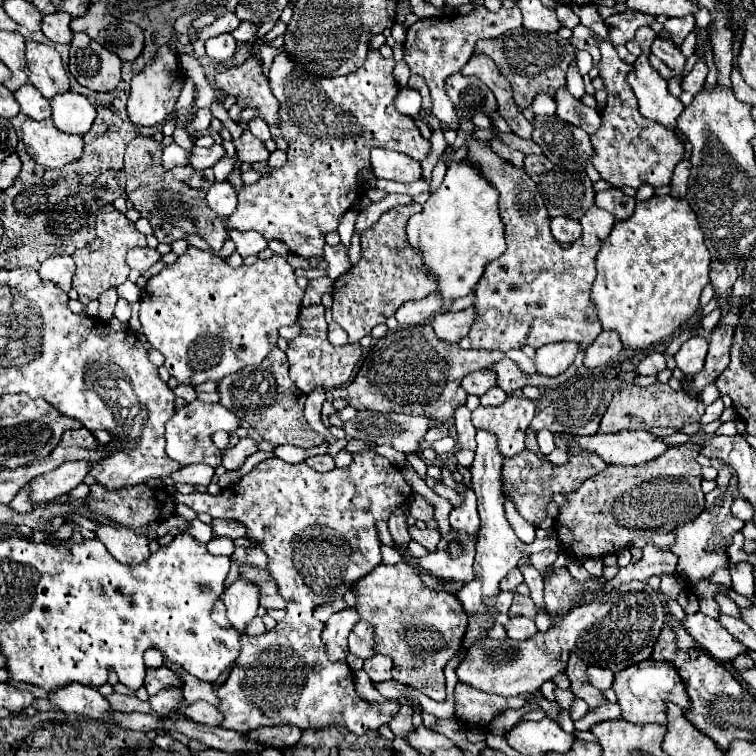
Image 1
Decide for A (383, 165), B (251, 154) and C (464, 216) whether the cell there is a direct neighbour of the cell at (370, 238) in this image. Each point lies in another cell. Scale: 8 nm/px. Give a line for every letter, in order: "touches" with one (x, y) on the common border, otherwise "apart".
A: apart
B: apart
C: touches (419, 251)

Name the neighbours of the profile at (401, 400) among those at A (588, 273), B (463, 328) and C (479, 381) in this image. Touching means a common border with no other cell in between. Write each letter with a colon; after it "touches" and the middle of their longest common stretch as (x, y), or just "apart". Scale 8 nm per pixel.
A: touches (488, 350)
B: touches (438, 337)
C: touches (466, 375)

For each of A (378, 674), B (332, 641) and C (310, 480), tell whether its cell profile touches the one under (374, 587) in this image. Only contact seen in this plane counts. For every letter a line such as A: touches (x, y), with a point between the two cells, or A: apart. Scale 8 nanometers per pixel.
A: touches (392, 662)
B: touches (358, 612)
C: touches (364, 575)

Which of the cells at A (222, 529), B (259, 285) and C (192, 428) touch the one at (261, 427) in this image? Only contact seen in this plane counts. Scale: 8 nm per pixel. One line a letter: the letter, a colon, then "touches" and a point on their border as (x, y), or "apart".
A: apart
B: touches (247, 366)
C: touches (228, 409)

